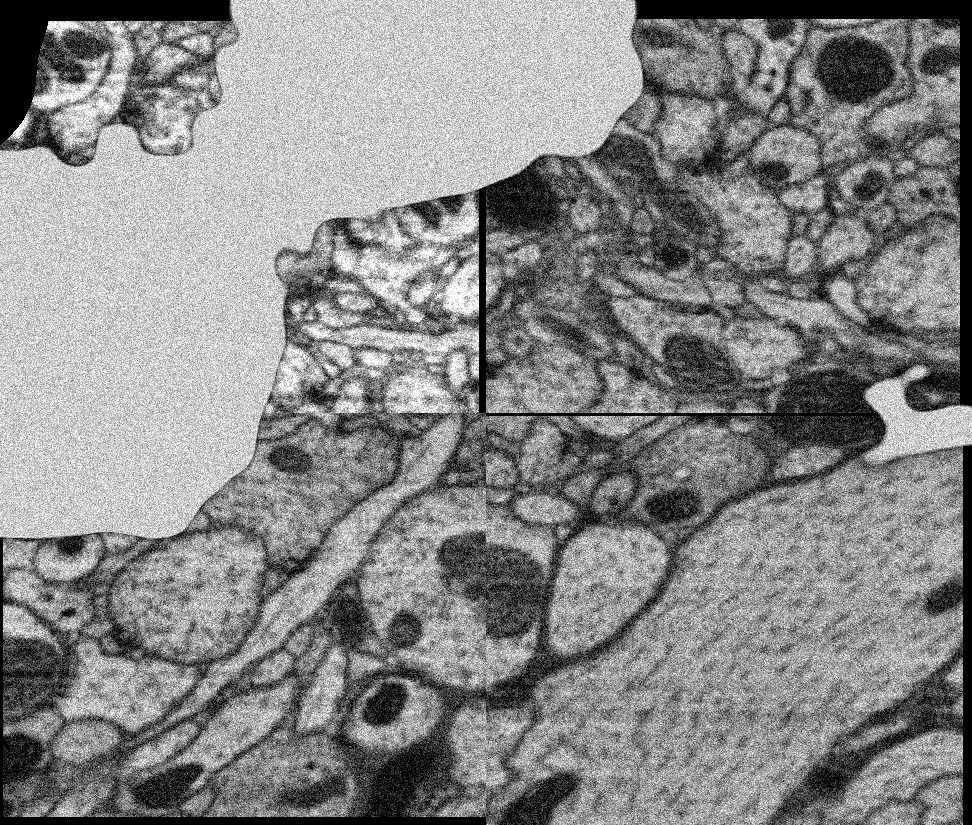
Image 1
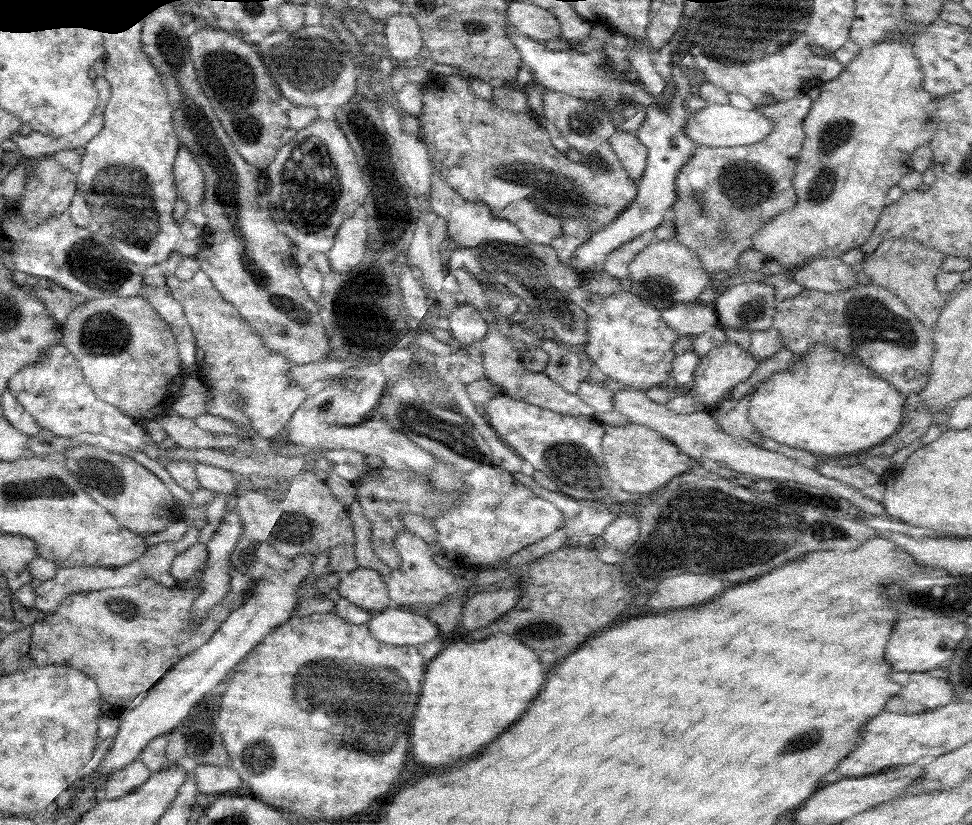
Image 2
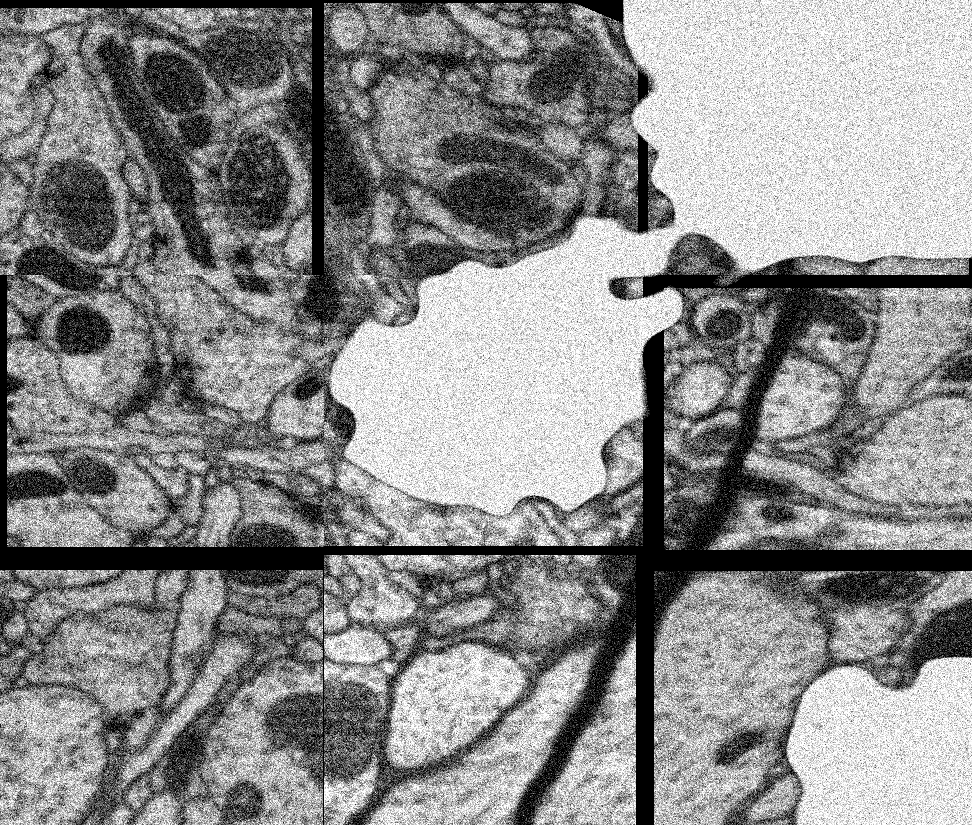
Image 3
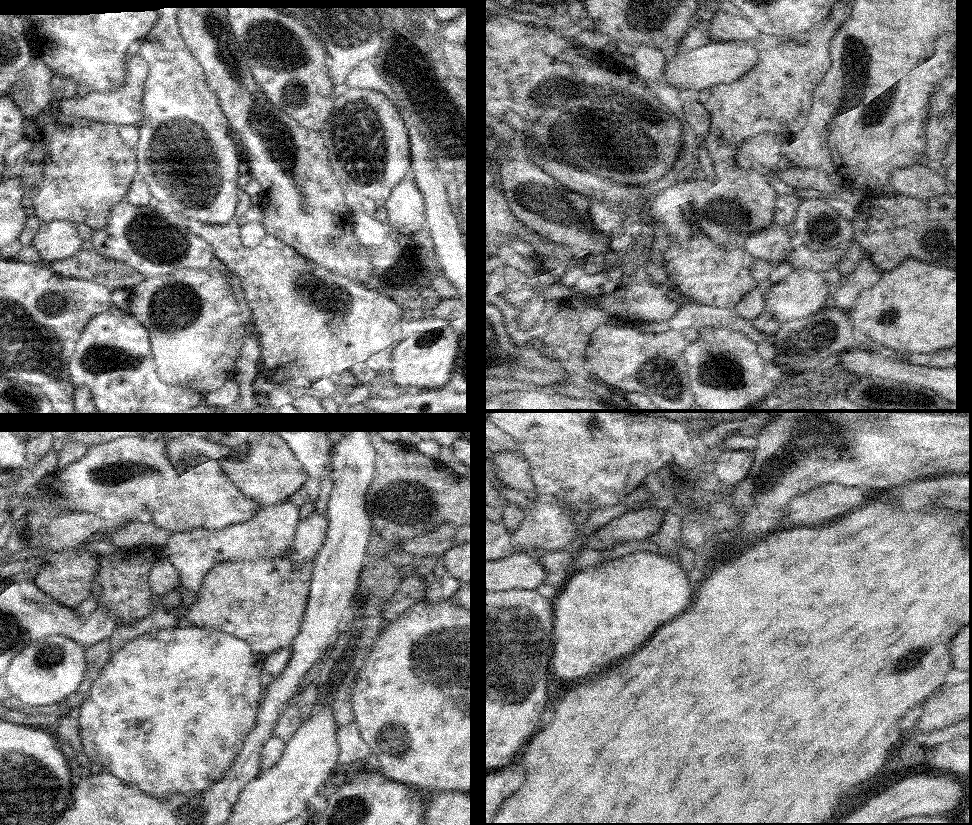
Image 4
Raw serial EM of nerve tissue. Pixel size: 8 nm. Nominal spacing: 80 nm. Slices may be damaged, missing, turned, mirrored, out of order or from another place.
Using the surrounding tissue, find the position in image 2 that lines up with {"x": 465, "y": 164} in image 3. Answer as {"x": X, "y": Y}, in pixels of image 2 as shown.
{"x": 508, "y": 188}

